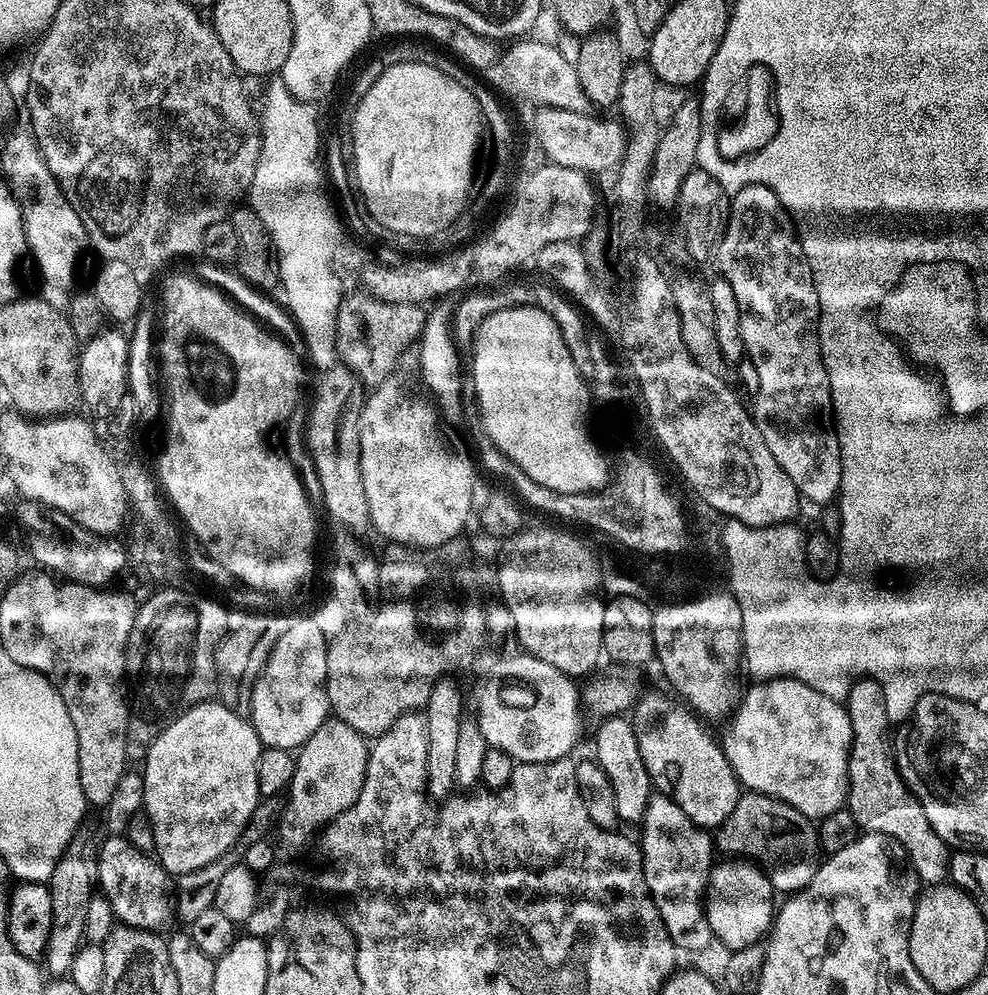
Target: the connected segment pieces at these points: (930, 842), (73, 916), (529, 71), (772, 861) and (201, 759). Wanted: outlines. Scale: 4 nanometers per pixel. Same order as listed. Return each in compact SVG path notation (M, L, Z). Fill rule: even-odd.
M867 678L855 681L848 689L846 707L852 727L852 749L848 755L848 811L854 814L865 833L876 832L889 841L897 840L908 851L908 860L920 875L921 885L945 883L949 879L950 845L934 834L934 826L930 826L922 806L904 785L900 771L896 769L894 743L888 737L890 721L882 686Z
M89 826L76 829L68 849L54 866L54 874L48 884L52 921L50 922L50 938L44 947L43 967L52 978L64 978L71 973L72 962L77 950L82 946L84 927L86 926L87 903L97 891L98 881L98 839L96 832Z
M520 38L507 45L508 50L503 51L502 64L504 60L504 72L508 75L508 80L525 96L528 100L534 100L535 105L558 108L560 110L573 111L580 115L593 115L594 105L590 98L586 98L586 90L582 90L582 82L578 82L575 63L568 60L552 44L547 44L544 40L528 40L532 38Z
M751 790L745 791L741 795L740 801L734 806L734 810L730 810L728 817L721 822L719 828L715 829L714 844L719 851L721 848L722 851L728 852L724 854L729 857L743 858L759 865L777 893L801 892L810 882L810 878L814 878L816 869L822 863L817 825L786 802L776 799L774 796L767 796Z
M209 702L186 710L177 720L167 724L148 748L142 761L143 811L147 812L154 830L155 859L173 877L190 874L190 870L198 870L206 866L206 862L214 862L214 858L237 847L244 828L250 822L250 814L254 814L262 799L258 790L261 747L258 734L245 717L226 710L224 704Z

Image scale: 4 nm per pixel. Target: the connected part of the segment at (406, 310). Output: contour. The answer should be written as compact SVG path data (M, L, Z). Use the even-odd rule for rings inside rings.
M349 295L337 312L336 355L365 385L375 386L397 371L402 352L421 339L426 312L419 304L395 304L361 295Z

